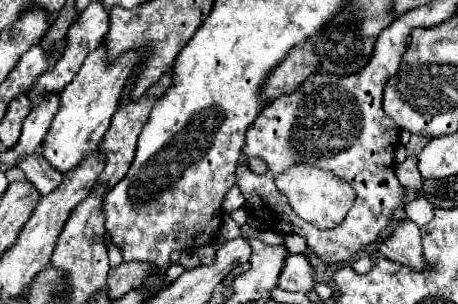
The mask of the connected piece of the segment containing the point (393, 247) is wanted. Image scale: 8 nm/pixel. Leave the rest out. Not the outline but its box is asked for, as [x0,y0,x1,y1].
[379,219,425,269]

